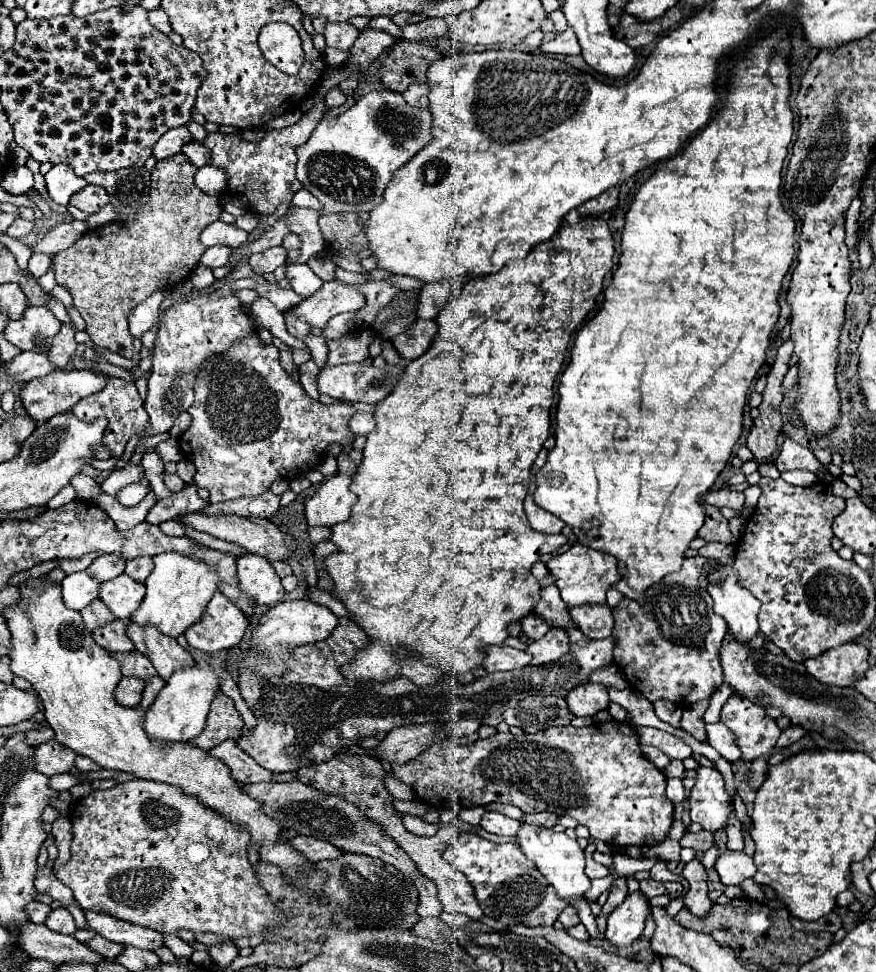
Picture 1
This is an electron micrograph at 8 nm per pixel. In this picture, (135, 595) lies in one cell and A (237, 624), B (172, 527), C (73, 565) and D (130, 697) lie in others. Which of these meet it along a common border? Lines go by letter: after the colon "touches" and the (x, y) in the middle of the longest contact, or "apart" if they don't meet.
A: apart
B: apart
C: apart
D: apart

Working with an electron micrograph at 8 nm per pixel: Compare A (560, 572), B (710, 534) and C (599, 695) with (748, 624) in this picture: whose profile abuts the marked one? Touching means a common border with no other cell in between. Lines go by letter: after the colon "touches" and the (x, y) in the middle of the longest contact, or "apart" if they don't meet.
A: apart
B: apart
C: apart

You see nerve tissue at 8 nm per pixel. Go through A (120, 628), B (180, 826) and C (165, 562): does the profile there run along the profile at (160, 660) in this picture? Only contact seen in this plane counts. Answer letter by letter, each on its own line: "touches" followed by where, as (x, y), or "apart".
A: touches (128, 636)
B: apart
C: touches (152, 627)

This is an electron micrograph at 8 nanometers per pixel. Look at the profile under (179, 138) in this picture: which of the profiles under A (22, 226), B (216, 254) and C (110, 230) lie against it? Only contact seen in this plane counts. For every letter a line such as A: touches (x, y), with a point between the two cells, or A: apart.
A: apart
B: apart
C: touches (169, 156)

